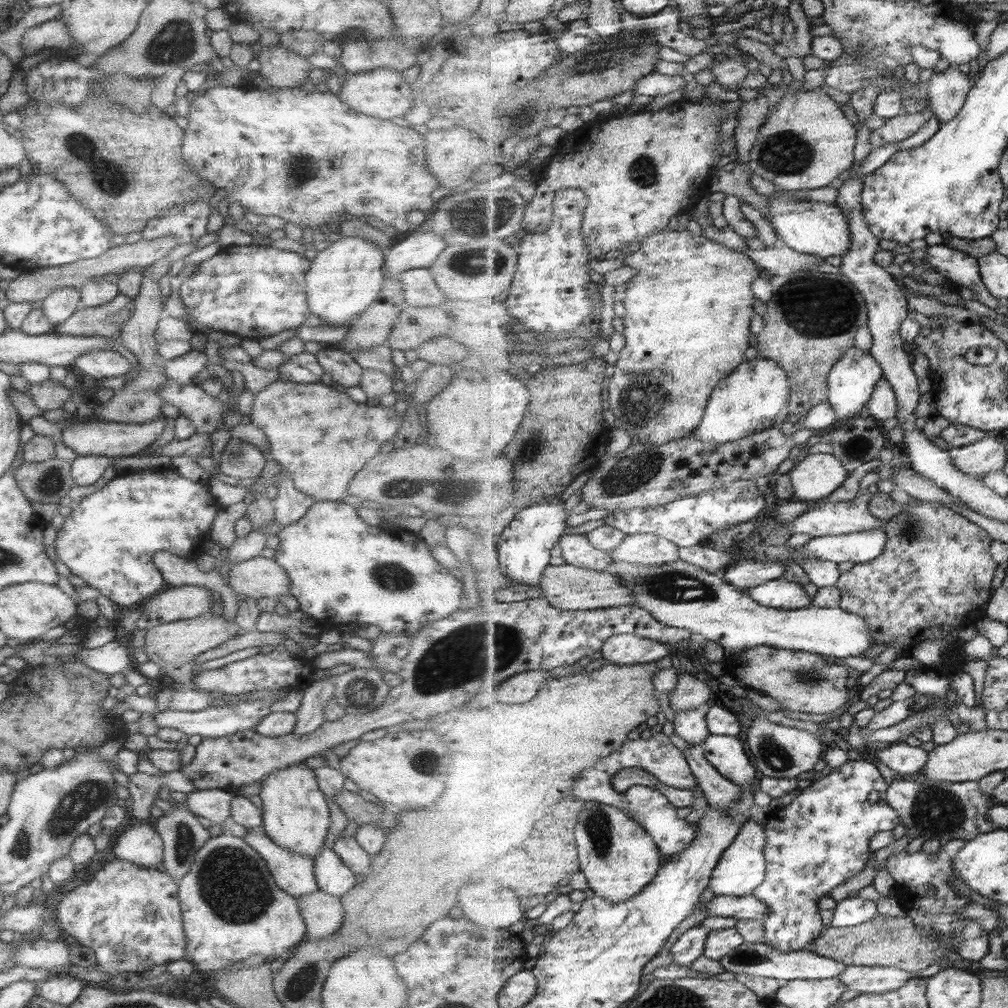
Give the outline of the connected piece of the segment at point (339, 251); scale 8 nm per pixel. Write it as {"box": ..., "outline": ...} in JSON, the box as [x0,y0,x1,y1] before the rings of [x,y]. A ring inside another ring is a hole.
{"box":[305,237,384,326],"outline":[[[340,237],[319,252],[314,252],[305,272],[305,300],[308,314],[327,326],[350,325],[378,295],[384,276],[384,255],[364,238]]]}

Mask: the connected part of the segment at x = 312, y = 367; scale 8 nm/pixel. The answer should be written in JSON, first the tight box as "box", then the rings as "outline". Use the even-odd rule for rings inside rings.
{"box":[277,351,324,384],"outline":[[[305,351],[285,360],[278,366],[277,370],[281,373],[277,379],[301,384],[317,383],[324,373],[315,354]]]}

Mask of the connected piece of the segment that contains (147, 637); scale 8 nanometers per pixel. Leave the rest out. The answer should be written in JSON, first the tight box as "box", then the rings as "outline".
{"box":[141,612,241,688],"outline":[[[209,612],[193,619],[156,624],[145,629],[141,648],[148,660],[160,668],[162,674],[179,682],[182,688],[193,688],[191,675],[195,666],[194,658],[239,634],[241,632],[232,620],[225,620],[221,615],[213,616]]]}

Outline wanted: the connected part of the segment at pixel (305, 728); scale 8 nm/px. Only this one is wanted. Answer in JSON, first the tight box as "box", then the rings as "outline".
{"box":[292,679,333,736],"outline":[[[319,679],[302,686],[304,693],[299,707],[293,712],[296,721],[292,733],[303,736],[313,732],[324,720],[324,704],[333,697],[333,681]]]}

